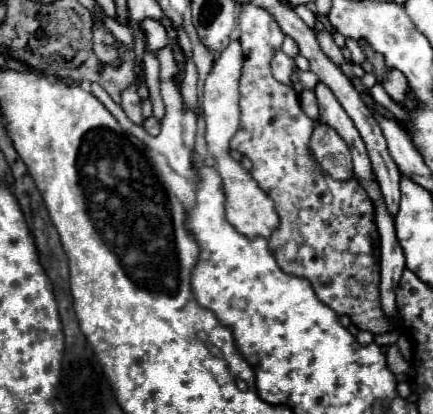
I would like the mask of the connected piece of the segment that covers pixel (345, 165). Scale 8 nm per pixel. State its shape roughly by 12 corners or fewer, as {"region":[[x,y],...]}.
{"region":[[319,123],[311,135],[317,163],[335,179],[353,175],[349,145]]}

